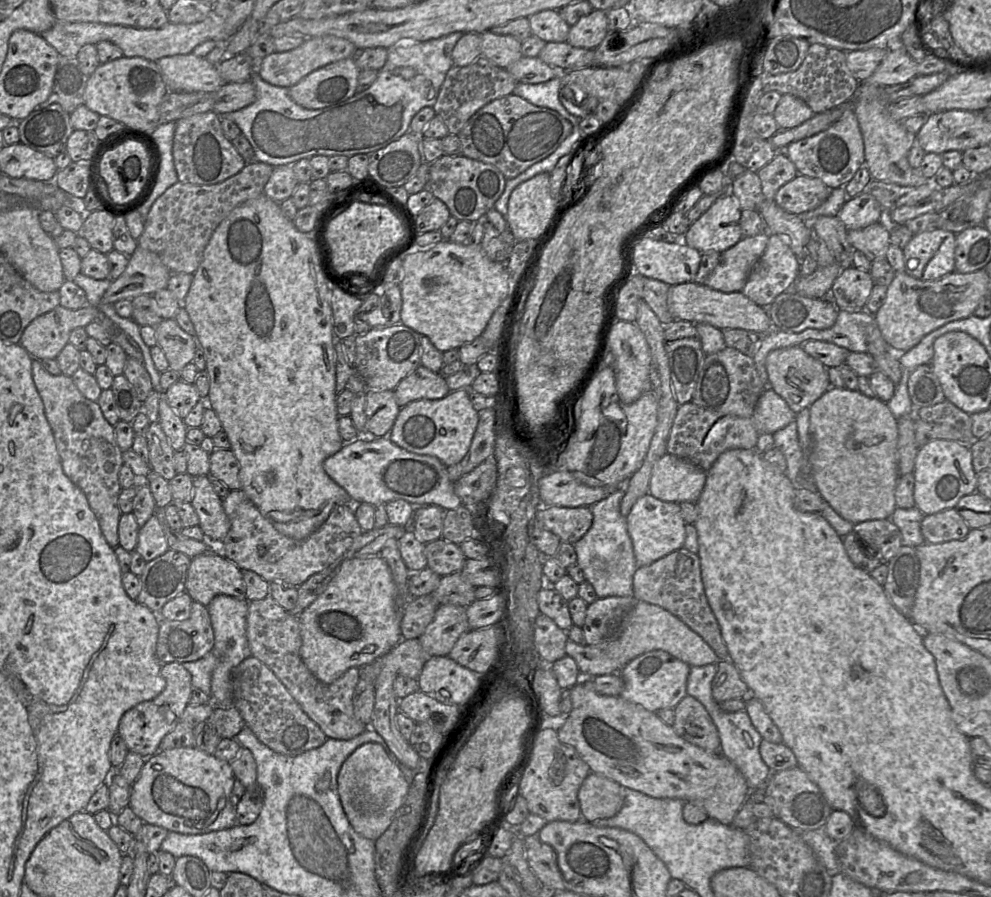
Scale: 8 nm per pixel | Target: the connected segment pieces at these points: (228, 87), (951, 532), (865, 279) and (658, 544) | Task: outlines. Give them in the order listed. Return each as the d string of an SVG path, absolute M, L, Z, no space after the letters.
M250 80L225 83L216 91L214 110L219 115L242 109L256 99L256 90Z
M955 508L924 515L921 521L921 534L925 543L960 540L965 538L969 531L969 526Z
M843 267L832 285L830 299L839 310L862 311L874 285L870 272Z
M647 493L633 505L626 516L626 522L638 568L650 565L684 547L686 523L682 517L679 503L663 501Z

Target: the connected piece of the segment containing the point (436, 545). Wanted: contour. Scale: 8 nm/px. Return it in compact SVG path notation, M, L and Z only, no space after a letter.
M443 538L425 544L427 567L441 577L460 571L466 560L458 544Z

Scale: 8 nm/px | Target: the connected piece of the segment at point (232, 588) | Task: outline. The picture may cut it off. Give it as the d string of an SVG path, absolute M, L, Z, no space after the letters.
M219 544L210 546L207 552L191 558L185 581L187 594L204 606L217 595L246 599L242 570L217 553Z

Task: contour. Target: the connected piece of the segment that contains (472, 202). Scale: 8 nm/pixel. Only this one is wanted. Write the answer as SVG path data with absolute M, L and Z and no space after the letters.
M442 155L429 164L428 189L435 198L448 207L450 214L458 220L483 220L502 195L507 179L494 165L468 158L464 155Z

